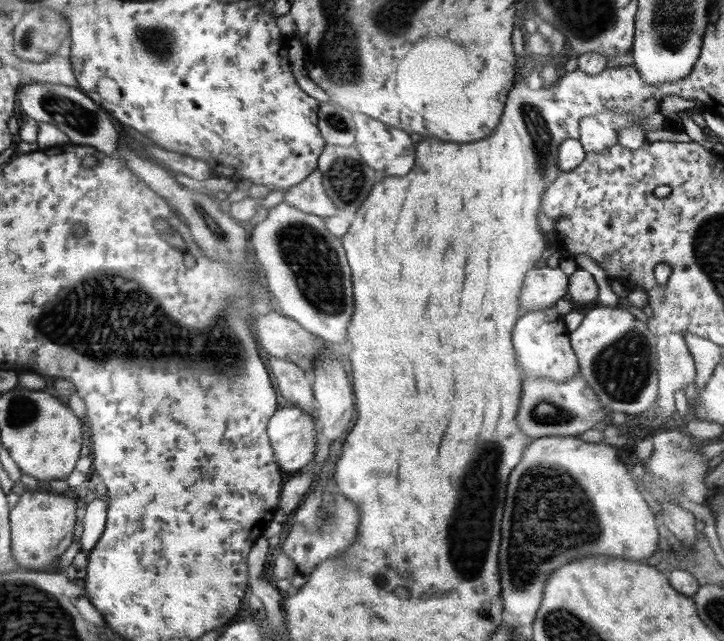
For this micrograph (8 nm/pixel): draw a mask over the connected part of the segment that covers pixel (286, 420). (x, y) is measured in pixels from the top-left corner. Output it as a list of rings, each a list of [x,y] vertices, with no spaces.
[[[296,406],[277,408],[270,417],[267,435],[283,473],[311,465],[317,451],[317,425]]]

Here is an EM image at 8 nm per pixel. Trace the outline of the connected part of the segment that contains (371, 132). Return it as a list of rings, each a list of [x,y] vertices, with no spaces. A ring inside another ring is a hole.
[[[352,113],[355,128],[353,146],[360,153],[364,162],[376,172],[384,172],[390,176],[406,176],[414,166],[414,142],[400,128],[386,126],[383,122],[370,118],[362,113]]]

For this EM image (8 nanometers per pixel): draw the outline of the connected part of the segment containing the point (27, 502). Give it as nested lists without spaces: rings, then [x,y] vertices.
[[[27,490],[10,510],[12,554],[24,570],[41,570],[52,566],[58,556],[72,545],[74,525],[77,521],[77,504],[74,499],[58,494]]]

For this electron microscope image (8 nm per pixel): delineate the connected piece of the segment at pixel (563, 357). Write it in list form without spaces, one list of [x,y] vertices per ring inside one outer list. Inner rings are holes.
[[[556,306],[522,313],[514,325],[512,342],[524,377],[563,383],[579,373],[579,362],[571,347],[568,329]]]

